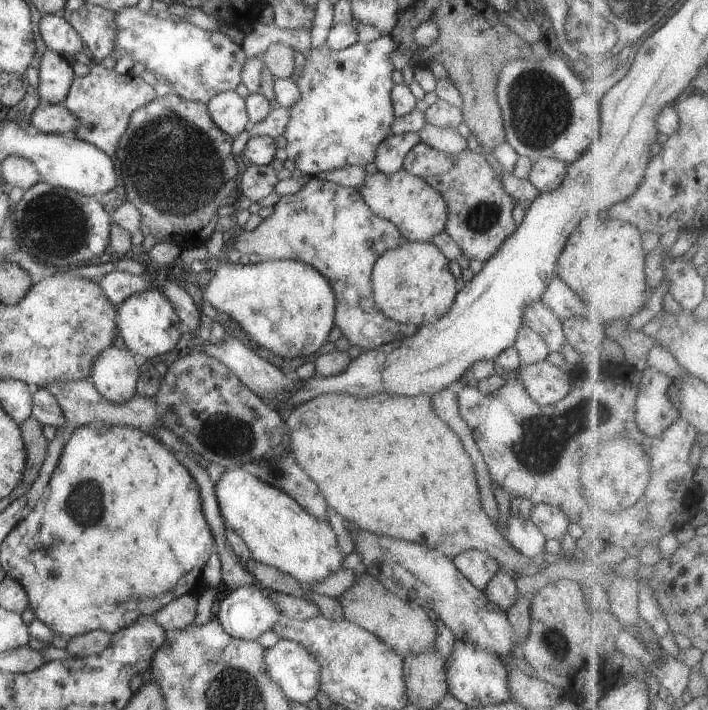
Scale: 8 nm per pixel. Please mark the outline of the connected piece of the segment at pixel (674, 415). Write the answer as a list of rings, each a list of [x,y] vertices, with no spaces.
[[[649,367],[643,372],[639,397],[638,424],[650,437],[660,437],[672,424],[683,418],[681,408],[670,398],[670,388],[676,383],[658,368]]]

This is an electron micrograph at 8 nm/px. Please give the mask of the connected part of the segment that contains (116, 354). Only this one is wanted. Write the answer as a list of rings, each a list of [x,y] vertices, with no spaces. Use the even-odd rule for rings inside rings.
[[[111,345],[94,359],[89,379],[104,398],[123,403],[137,394],[136,382],[143,376],[138,368],[131,351]]]

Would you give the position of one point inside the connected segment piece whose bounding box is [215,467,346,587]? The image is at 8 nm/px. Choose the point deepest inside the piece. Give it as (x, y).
(279, 533)

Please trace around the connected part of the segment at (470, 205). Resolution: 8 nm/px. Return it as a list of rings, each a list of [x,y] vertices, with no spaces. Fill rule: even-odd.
[[[420,142],[406,154],[403,170],[422,178],[444,198],[448,204],[445,231],[466,258],[485,263],[516,231],[512,213],[518,203],[504,190],[500,176],[488,163],[486,153],[476,154],[466,149],[456,155],[446,155]]]

